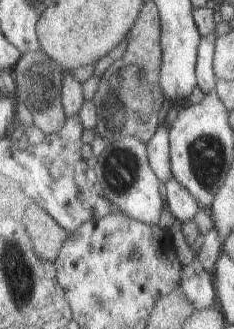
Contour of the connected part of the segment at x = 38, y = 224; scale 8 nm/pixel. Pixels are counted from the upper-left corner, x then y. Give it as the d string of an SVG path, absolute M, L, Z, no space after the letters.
M34 205L26 217L26 225L32 231L36 241L38 255L56 262L61 256L64 244L71 238L71 231L66 229L45 207Z

